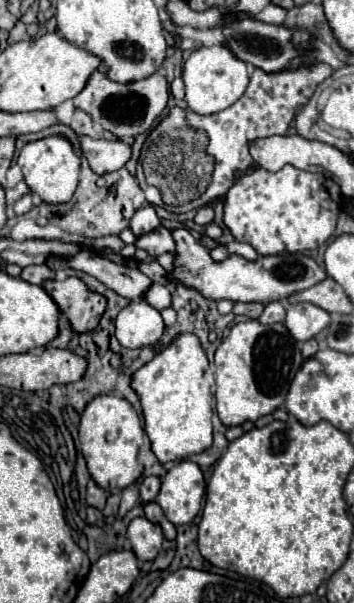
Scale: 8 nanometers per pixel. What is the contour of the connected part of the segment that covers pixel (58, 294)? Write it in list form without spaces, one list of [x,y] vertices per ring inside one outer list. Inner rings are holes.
[[[70,276],[66,280],[46,280],[42,288],[58,304],[60,312],[70,322],[76,334],[92,332],[98,328],[102,314],[106,310],[106,296],[94,294],[80,278]]]

